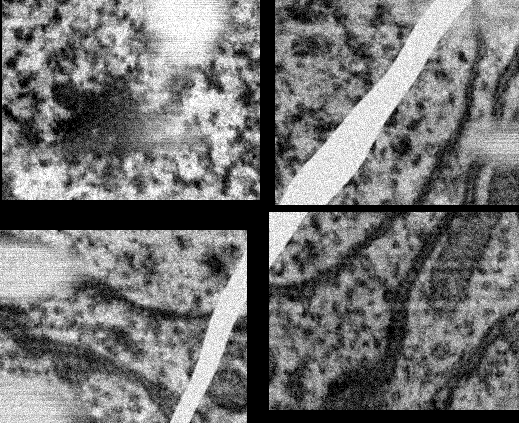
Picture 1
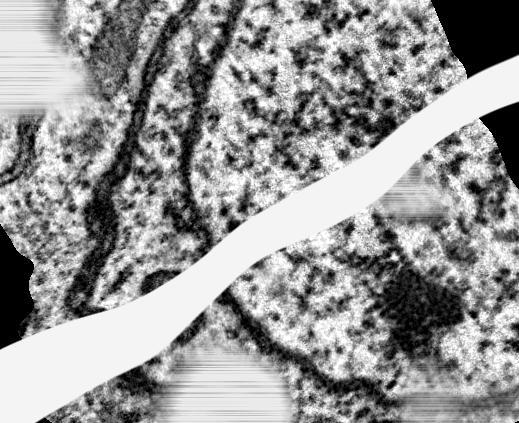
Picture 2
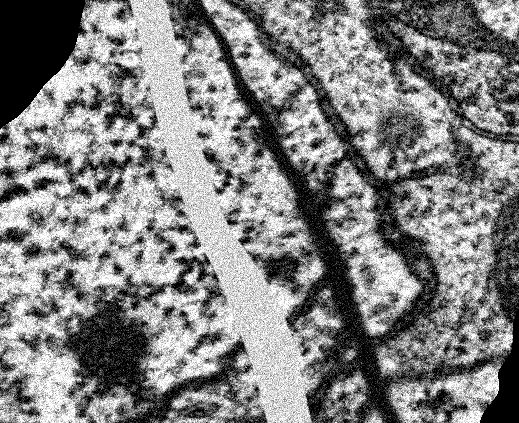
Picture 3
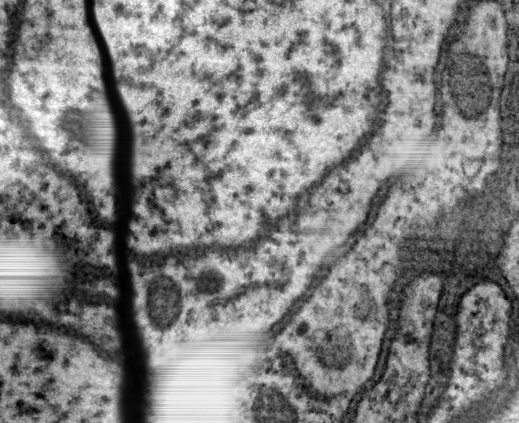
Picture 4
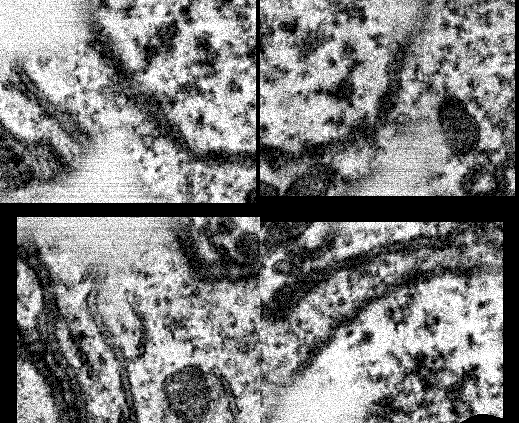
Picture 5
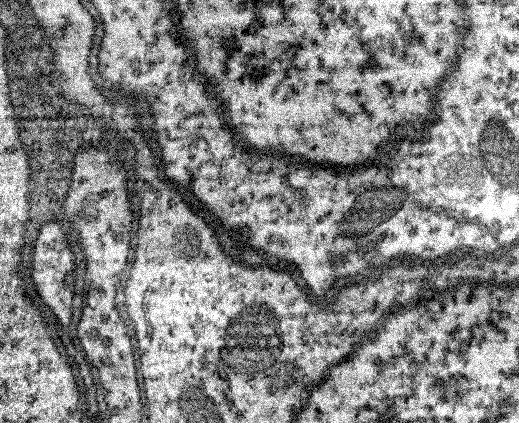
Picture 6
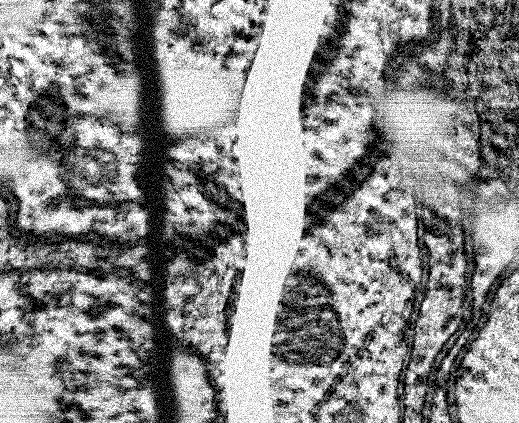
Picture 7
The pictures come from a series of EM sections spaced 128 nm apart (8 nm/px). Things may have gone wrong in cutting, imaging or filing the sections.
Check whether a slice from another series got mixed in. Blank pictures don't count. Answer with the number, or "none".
none

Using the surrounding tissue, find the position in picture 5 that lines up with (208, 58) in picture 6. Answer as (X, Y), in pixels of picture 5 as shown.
(151, 45)

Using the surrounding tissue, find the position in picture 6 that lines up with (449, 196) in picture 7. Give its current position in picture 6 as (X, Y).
(113, 217)

